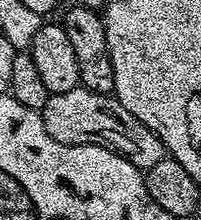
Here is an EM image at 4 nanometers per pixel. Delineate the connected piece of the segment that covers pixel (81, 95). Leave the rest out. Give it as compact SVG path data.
M77 87L61 93L49 93L43 109L39 110L46 135L58 139L63 145L97 145L103 149L122 155L134 167L147 171L154 167L166 155L162 139L142 123L134 119L126 107L112 93L99 93L83 87Z

